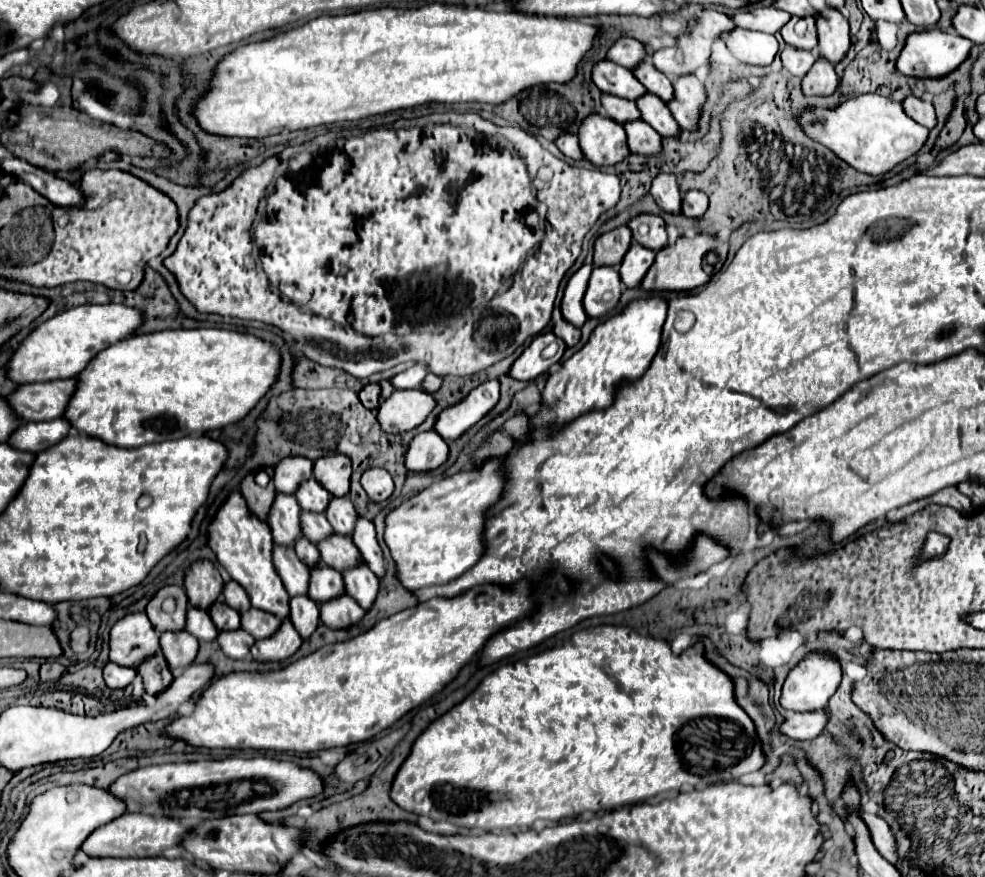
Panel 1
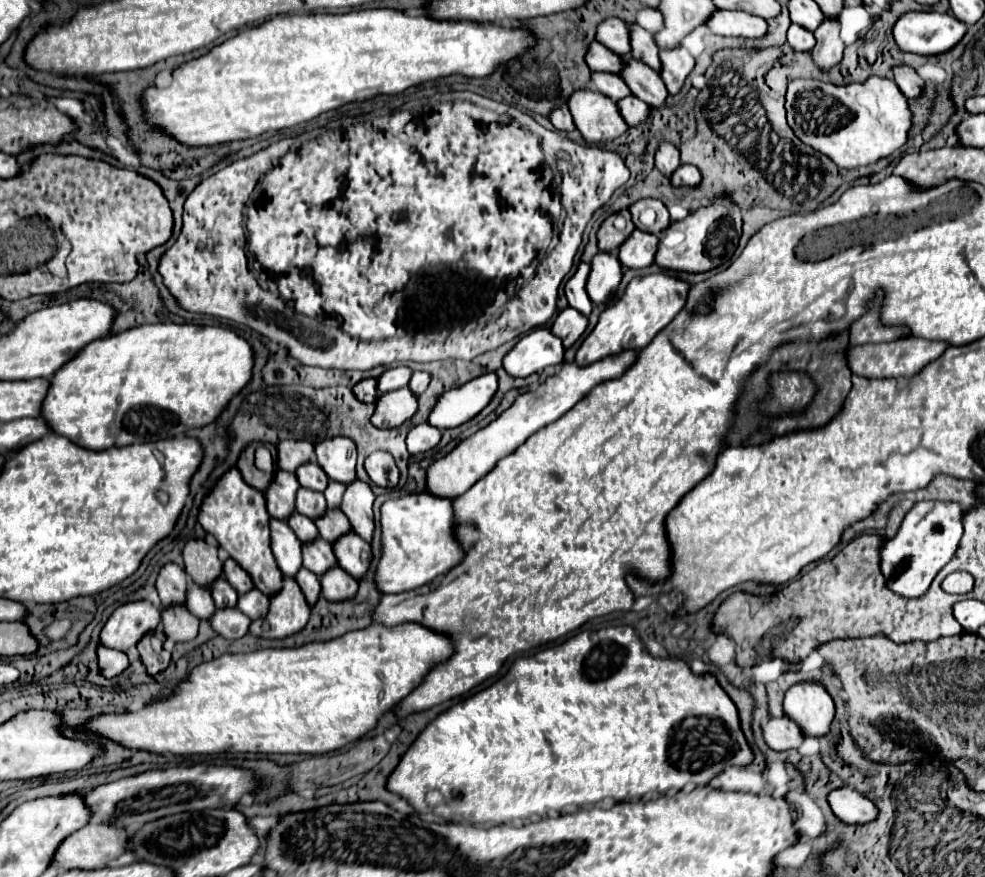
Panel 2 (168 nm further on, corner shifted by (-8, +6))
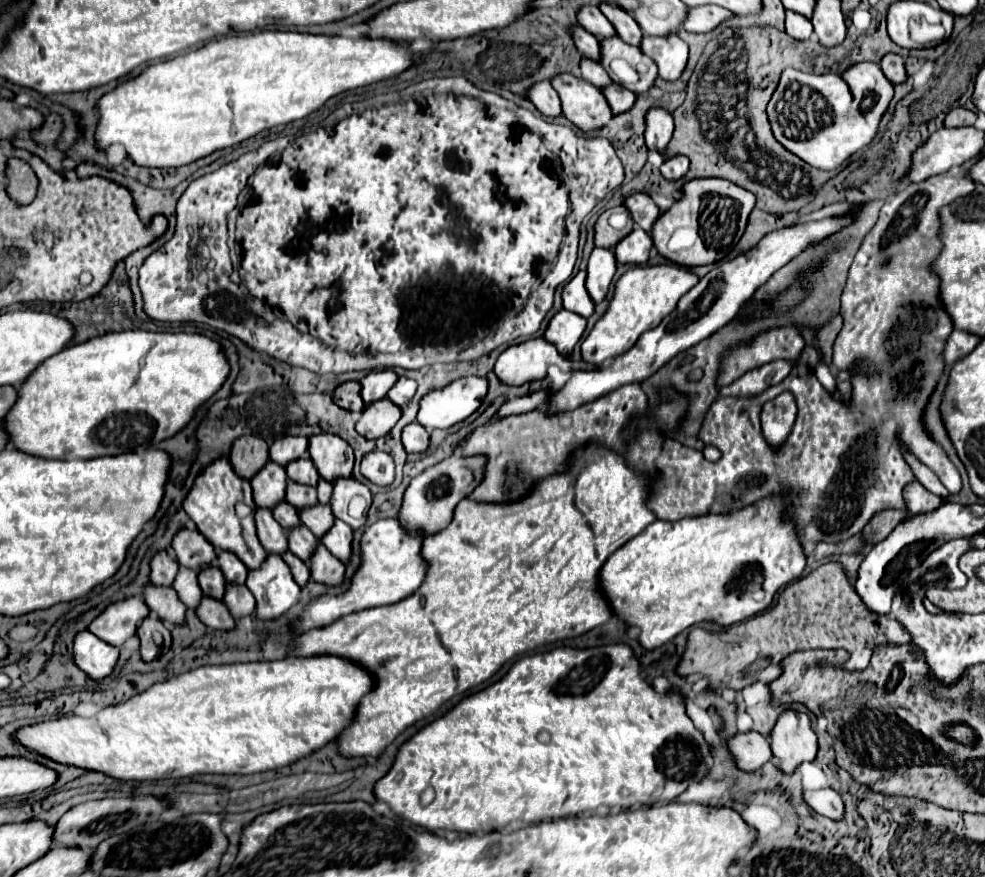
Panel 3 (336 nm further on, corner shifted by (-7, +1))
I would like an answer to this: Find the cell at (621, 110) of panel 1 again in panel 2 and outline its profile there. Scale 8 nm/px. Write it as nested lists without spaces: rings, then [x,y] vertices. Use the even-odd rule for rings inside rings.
[[[594,71],[592,73],[592,87],[600,93],[604,93],[606,97],[610,97],[612,101],[618,101],[626,95],[630,95],[630,89],[626,87],[626,83],[620,79],[620,75],[610,75],[610,73],[600,73]]]

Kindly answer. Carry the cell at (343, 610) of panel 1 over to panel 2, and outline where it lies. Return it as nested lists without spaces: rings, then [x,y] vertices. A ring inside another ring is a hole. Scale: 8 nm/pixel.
[[[334,565],[334,569],[326,571],[320,579],[320,585],[322,585],[322,595],[330,601],[350,599],[358,591],[358,581],[346,571],[342,571],[340,565]]]

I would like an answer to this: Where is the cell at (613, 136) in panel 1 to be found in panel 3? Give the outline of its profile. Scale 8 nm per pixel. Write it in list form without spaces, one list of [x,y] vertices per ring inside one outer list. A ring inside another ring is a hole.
[[[557,76],[557,80],[551,80],[555,92],[561,98],[563,116],[573,122],[579,130],[591,132],[607,126],[613,118],[613,112],[599,88],[593,84],[573,76]]]

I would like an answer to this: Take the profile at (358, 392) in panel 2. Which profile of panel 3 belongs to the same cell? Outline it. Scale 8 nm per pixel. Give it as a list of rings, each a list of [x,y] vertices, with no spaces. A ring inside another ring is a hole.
[[[345,382],[335,390],[333,398],[341,408],[351,412],[363,412],[365,402],[361,398],[361,384],[359,382]]]

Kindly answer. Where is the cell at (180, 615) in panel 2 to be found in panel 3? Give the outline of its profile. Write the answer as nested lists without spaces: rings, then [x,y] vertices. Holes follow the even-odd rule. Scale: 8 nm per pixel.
[[[149,584],[145,588],[145,602],[149,610],[159,616],[163,622],[169,622],[171,626],[185,626],[185,604],[181,604],[177,592],[173,588],[161,588]]]

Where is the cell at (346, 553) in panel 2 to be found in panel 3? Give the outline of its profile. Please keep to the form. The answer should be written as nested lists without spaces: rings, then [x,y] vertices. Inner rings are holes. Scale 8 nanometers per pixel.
[[[335,520],[333,528],[325,538],[321,538],[321,544],[343,564],[351,560],[351,544],[353,544],[353,530],[343,520]]]

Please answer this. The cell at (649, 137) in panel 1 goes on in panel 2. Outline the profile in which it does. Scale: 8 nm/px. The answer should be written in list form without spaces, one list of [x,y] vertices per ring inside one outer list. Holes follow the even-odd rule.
[[[628,95],[626,99],[620,99],[618,109],[620,109],[620,113],[622,113],[622,117],[628,125],[642,123],[648,117],[648,111],[650,111],[650,107],[646,107],[646,103],[642,103],[634,95]]]

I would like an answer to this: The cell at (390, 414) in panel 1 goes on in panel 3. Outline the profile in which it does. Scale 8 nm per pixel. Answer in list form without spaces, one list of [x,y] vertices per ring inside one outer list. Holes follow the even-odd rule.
[[[383,398],[365,406],[357,422],[357,432],[365,438],[381,438],[391,432],[391,428],[397,424],[399,418],[401,418],[401,408],[391,400]]]

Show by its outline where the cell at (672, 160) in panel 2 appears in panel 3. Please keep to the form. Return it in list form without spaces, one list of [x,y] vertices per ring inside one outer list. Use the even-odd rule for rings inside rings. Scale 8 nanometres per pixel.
[[[661,108],[649,110],[645,130],[647,148],[653,152],[665,152],[671,136],[673,136],[673,116]]]

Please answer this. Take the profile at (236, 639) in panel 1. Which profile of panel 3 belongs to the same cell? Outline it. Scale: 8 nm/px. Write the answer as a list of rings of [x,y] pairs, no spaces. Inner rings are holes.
[[[207,596],[201,600],[197,608],[197,616],[211,630],[233,630],[235,628],[235,618],[225,608],[225,604],[219,600],[207,598]]]

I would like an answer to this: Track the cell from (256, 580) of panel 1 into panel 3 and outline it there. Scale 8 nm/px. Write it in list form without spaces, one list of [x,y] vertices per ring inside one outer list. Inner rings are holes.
[[[227,458],[215,460],[213,464],[209,464],[209,468],[203,470],[203,474],[195,480],[191,492],[183,500],[183,508],[189,514],[189,518],[197,524],[197,530],[215,548],[235,554],[249,570],[259,570],[265,564],[267,552],[265,552],[265,548],[261,546],[261,542],[257,538],[257,528],[255,528],[255,510],[257,510],[257,506],[253,502],[251,484],[247,480],[239,478],[233,472]],[[237,504],[245,504],[249,508],[249,512],[245,516],[239,516]]]

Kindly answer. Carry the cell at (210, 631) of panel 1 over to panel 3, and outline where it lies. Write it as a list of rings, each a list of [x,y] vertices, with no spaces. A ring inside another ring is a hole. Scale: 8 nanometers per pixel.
[[[179,568],[179,574],[177,574],[177,580],[173,582],[173,588],[177,590],[177,596],[179,600],[191,608],[191,610],[197,610],[201,598],[203,598],[203,592],[201,592],[201,586],[197,582],[197,572],[189,570],[189,568]]]

